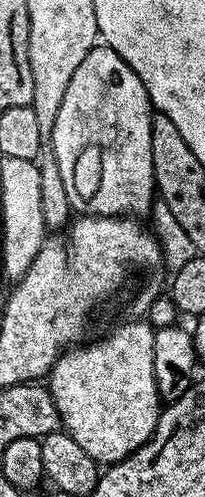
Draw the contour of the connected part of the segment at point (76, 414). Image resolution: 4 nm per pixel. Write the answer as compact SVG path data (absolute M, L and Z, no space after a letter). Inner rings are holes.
M128 320L108 333L87 344L65 350L50 371L50 389L63 429L78 440L82 452L86 452L86 456L93 458L97 464L118 463L131 456L139 446L146 445L152 439L162 409L154 380L156 330L147 321Z

